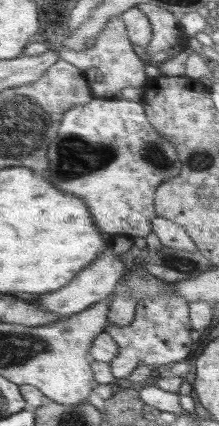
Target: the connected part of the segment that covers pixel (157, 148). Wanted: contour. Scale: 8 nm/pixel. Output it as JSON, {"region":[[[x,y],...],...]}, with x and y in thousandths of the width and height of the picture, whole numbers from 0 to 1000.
{"region":[[[425,223],[425,230],[397,244],[338,249],[283,272],[256,319],[269,319],[269,324],[306,324],[306,329],[269,329],[260,343],[251,343],[251,352],[224,357],[224,394],[242,394],[242,399],[215,399],[205,413],[233,423],[233,432],[251,432],[251,441],[269,441],[269,446],[288,446],[288,451],[315,451],[315,455],[352,455],[352,460],[370,460],[388,472],[406,498],[420,502],[429,528],[461,545],[489,545],[489,549],[502,552],[580,552],[598,559],[662,559],[694,542],[689,519],[717,505],[703,486],[712,441],[758,423],[790,420],[795,413],[808,413],[817,401],[840,394],[826,380],[817,380],[817,369],[808,369],[799,347],[785,345],[776,329],[753,329],[721,310],[712,310],[689,296],[689,289],[671,282],[667,263],[658,261],[648,242],[562,232],[562,225],[553,223],[516,230],[461,230]]]}

